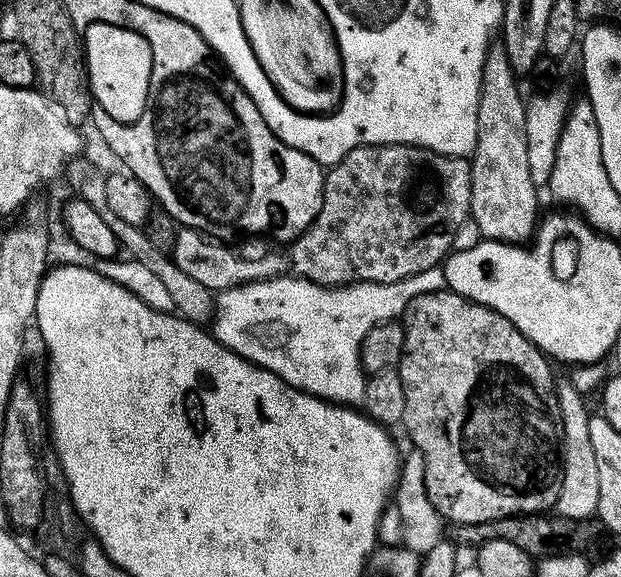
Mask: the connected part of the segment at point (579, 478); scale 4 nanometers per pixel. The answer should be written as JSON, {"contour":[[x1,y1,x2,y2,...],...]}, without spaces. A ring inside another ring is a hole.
{"contour":[[563,377,556,382,556,396,563,417,564,455,563,481,554,509,557,514,568,519,588,519,597,514,599,496,598,461,595,460,590,440,590,411,587,411,579,389]]}

